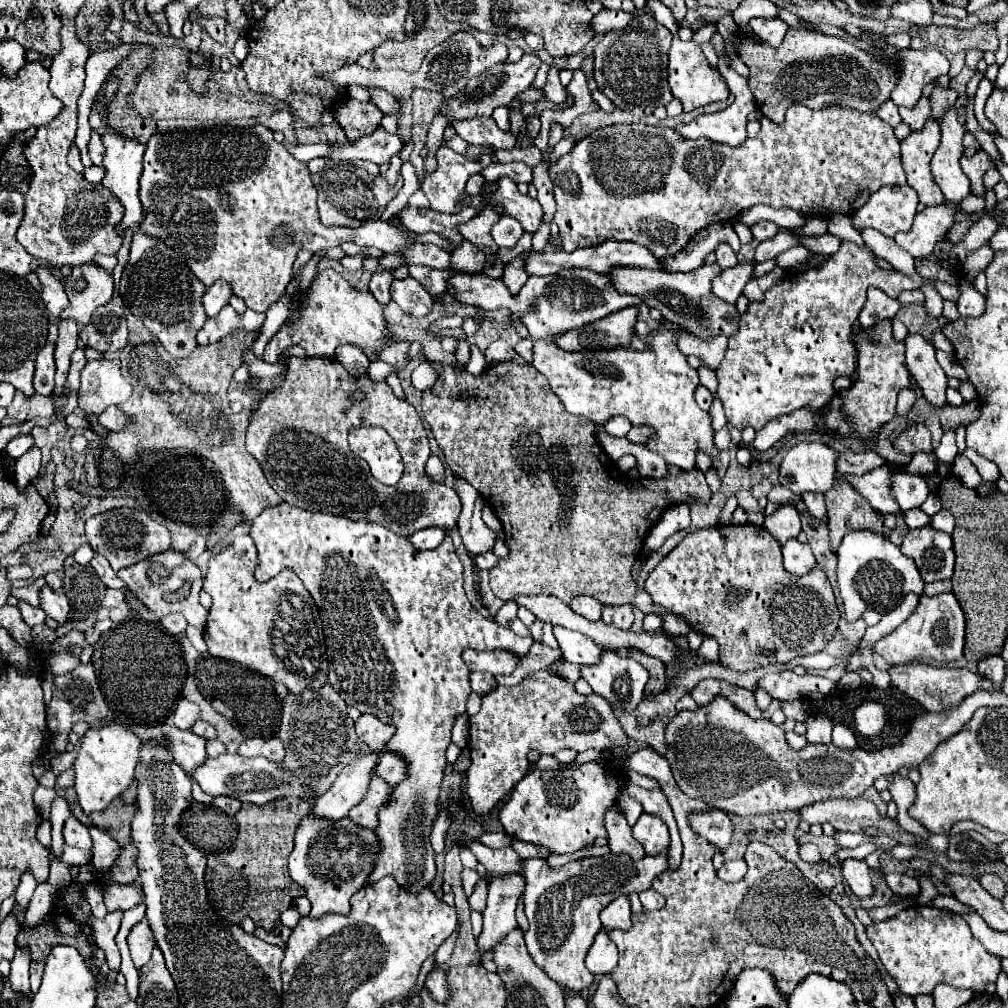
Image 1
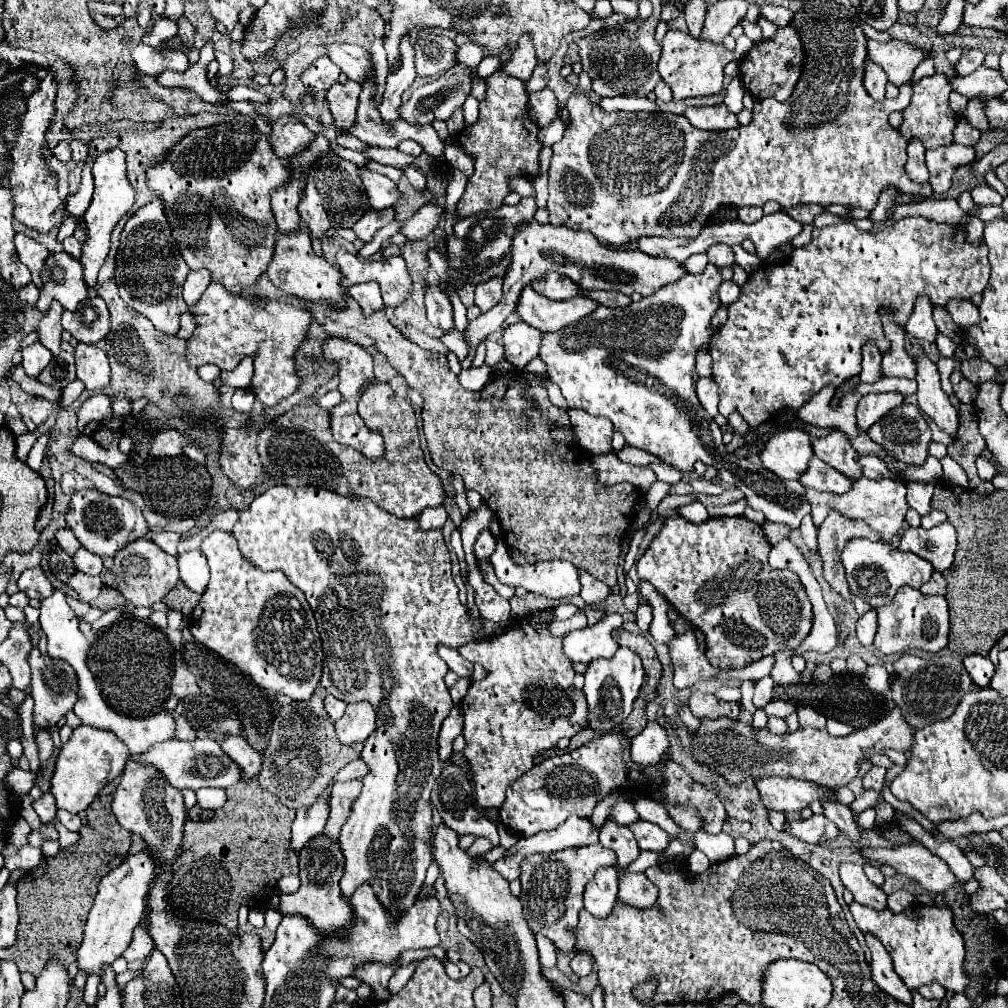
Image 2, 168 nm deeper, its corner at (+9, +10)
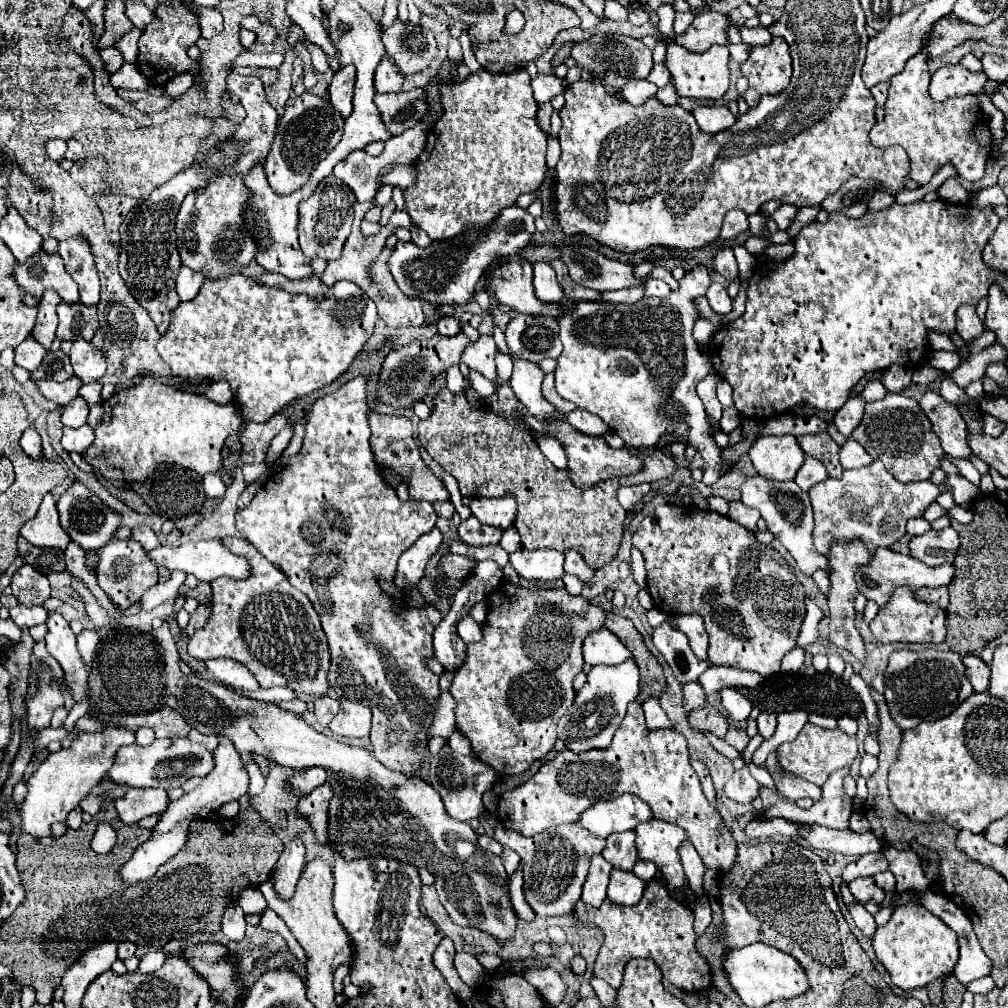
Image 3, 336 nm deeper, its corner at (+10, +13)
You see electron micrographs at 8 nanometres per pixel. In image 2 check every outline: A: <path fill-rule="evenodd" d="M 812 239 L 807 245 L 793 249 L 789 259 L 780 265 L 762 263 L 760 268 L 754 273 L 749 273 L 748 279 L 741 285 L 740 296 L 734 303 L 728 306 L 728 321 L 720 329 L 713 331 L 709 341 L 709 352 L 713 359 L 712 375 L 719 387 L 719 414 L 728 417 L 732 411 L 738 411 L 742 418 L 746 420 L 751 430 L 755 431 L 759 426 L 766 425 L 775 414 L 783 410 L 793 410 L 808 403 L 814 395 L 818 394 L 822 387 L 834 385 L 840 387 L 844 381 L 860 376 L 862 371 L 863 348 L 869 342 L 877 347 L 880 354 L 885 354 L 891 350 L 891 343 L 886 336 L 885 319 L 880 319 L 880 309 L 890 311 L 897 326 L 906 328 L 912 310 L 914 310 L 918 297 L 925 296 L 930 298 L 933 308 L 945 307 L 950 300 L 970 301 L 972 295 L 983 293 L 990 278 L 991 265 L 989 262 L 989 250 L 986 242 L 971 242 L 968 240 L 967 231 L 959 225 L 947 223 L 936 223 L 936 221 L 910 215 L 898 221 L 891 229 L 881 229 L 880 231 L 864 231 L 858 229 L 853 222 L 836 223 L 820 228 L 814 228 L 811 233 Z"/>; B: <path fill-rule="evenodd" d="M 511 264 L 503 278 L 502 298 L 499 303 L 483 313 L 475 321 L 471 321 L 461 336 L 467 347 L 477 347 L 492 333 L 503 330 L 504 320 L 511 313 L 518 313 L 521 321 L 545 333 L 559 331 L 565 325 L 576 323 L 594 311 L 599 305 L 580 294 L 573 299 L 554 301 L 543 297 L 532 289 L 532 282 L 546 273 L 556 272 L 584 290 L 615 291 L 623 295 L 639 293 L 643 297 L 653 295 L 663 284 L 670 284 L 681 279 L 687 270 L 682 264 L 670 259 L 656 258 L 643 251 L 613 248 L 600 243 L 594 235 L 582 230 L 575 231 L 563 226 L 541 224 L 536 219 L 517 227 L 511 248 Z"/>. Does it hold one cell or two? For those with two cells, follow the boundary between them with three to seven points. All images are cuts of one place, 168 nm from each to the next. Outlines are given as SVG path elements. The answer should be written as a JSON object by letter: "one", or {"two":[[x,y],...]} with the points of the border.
{"A":"one","B":{"two":[[530,285],[527,284],[519,292],[515,303],[516,311]]}}

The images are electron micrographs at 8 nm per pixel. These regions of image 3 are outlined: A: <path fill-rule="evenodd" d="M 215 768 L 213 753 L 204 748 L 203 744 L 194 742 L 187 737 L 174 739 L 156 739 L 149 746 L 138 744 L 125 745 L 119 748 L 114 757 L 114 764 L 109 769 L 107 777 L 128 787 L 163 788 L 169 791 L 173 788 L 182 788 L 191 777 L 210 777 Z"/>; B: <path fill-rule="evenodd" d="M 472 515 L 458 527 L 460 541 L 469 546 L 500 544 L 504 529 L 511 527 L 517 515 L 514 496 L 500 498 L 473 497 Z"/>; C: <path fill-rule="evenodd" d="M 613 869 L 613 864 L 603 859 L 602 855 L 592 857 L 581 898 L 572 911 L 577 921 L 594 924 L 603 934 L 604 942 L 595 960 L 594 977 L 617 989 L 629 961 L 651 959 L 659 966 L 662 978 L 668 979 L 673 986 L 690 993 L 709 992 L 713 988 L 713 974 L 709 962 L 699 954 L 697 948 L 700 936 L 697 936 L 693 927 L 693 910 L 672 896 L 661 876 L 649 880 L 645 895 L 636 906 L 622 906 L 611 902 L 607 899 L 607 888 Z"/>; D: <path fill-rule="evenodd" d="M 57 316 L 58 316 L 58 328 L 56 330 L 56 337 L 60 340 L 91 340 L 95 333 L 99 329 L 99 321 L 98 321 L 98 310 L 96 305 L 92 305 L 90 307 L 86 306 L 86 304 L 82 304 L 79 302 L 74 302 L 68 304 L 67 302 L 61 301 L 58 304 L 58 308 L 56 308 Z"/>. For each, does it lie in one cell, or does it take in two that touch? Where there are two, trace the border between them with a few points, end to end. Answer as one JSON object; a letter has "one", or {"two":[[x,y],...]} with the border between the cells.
{"A":"one","B":{"two":[[472,515],[481,523],[503,529]]},"C":{"two":[[580,899],[592,907],[597,907],[606,899]]},"D":"one"}

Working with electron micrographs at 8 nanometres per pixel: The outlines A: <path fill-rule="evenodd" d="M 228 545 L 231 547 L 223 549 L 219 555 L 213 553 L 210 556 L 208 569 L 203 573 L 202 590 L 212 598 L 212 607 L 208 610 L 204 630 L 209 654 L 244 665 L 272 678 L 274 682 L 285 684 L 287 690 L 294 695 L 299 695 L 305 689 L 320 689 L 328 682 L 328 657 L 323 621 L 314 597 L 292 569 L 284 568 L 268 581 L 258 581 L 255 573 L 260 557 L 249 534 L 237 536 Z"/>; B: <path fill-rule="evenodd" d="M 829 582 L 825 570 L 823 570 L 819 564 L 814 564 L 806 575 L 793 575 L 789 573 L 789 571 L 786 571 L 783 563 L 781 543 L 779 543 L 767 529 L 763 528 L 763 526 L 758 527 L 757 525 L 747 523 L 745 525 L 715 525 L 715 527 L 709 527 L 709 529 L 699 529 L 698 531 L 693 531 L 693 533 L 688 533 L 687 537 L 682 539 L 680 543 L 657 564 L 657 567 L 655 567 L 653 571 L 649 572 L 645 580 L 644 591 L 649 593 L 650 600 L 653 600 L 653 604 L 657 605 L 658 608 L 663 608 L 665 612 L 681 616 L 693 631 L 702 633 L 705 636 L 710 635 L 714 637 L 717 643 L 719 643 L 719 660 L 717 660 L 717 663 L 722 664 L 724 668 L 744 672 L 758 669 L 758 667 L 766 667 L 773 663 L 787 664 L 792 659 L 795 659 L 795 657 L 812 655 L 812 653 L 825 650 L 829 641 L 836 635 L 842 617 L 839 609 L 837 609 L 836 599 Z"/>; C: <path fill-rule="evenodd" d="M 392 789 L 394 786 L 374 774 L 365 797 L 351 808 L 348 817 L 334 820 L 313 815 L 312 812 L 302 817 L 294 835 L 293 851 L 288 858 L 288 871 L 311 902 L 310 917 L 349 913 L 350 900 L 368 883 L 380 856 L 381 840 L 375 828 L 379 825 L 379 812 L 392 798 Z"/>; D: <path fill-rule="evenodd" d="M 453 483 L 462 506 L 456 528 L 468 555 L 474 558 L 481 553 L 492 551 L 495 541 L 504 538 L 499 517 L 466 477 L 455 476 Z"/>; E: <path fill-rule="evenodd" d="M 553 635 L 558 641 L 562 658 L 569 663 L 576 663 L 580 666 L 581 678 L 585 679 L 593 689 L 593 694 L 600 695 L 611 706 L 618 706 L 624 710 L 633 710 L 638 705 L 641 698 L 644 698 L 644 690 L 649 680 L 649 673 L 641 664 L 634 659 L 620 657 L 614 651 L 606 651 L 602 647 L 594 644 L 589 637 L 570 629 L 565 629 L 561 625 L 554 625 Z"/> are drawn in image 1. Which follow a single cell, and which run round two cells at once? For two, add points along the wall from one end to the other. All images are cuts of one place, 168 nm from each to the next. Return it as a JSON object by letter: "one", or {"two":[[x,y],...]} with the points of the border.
{"A":"one","B":"one","C":{"two":[[348,815],[356,824],[374,830]]},"D":{"two":[[486,504],[482,507],[481,518],[498,537]]},"E":{"two":[[604,652],[597,662],[579,665]]}}

